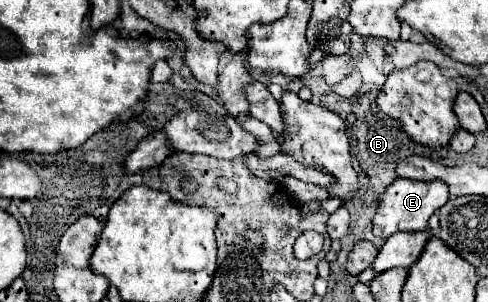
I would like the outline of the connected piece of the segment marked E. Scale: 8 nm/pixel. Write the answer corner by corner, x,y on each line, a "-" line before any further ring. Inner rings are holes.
397,179
393,181
381,197
381,205
373,219
373,235
389,239
397,231
423,231
427,229
429,217
449,201
449,187
443,181
411,181

